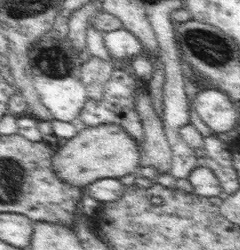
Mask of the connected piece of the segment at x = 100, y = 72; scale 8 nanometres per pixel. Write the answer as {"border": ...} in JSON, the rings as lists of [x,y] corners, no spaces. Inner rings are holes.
{"border":[[[90,55],[80,66],[82,84],[87,89],[89,99],[98,101],[104,96],[104,85],[110,80],[113,72],[111,58],[102,60]]]}

